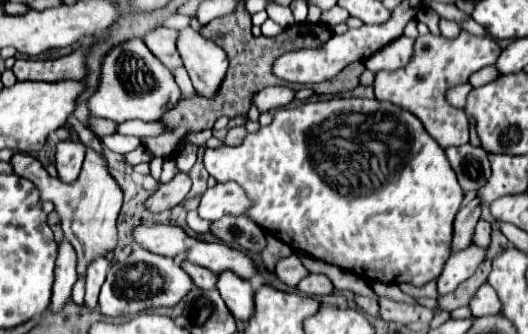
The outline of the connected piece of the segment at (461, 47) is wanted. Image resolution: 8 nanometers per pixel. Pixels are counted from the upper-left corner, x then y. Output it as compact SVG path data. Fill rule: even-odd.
M462 30L456 38L444 38L444 36L418 36L414 46L412 62L406 68L400 68L396 72L378 72L374 80L374 90L378 100L396 102L396 106L414 112L422 124L426 126L428 134L442 146L462 146L468 142L468 118L462 108L454 108L446 100L446 92L458 84L468 82L470 74L476 70L496 64L500 56L500 46L490 36L472 36L466 30Z

